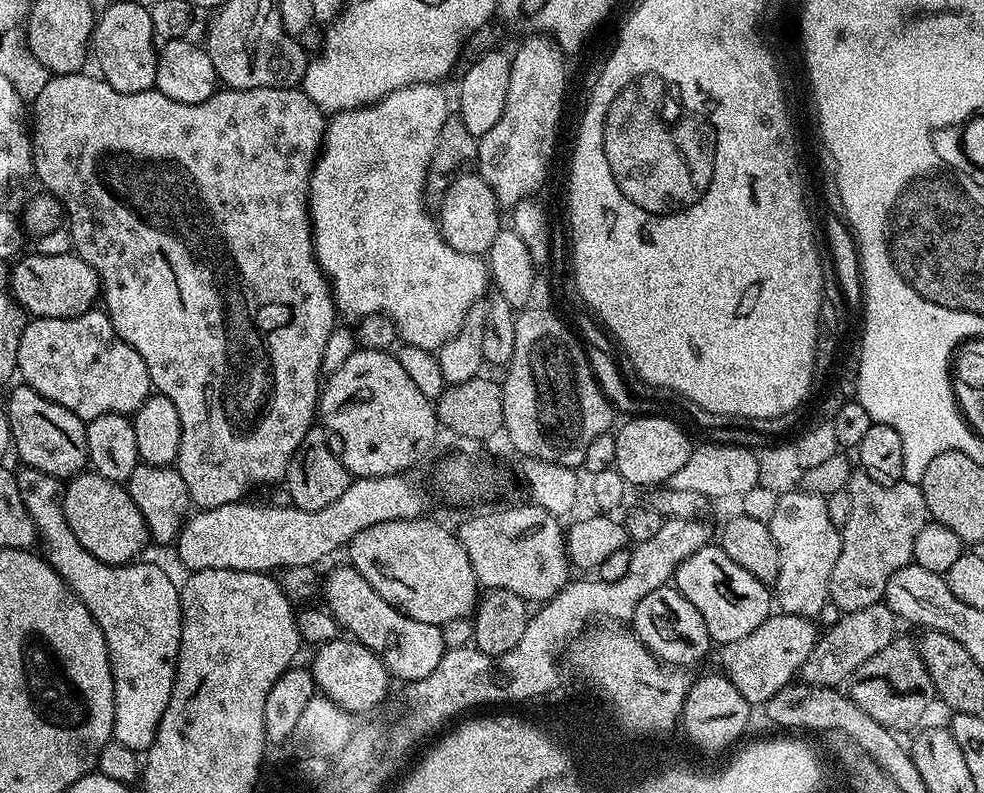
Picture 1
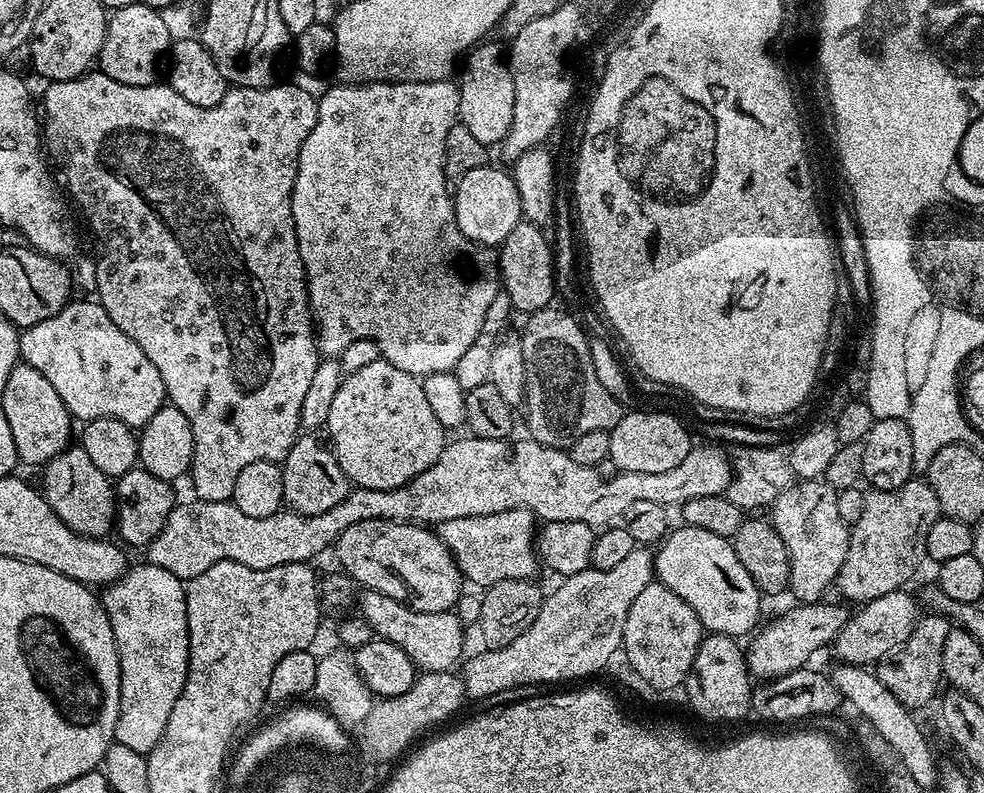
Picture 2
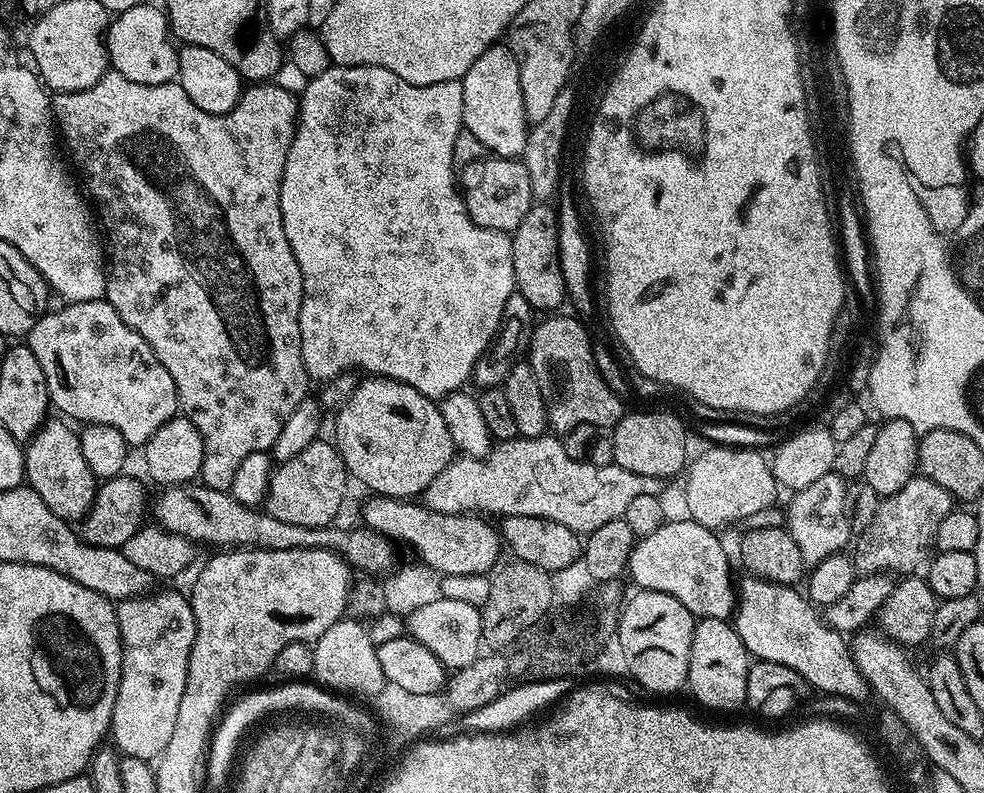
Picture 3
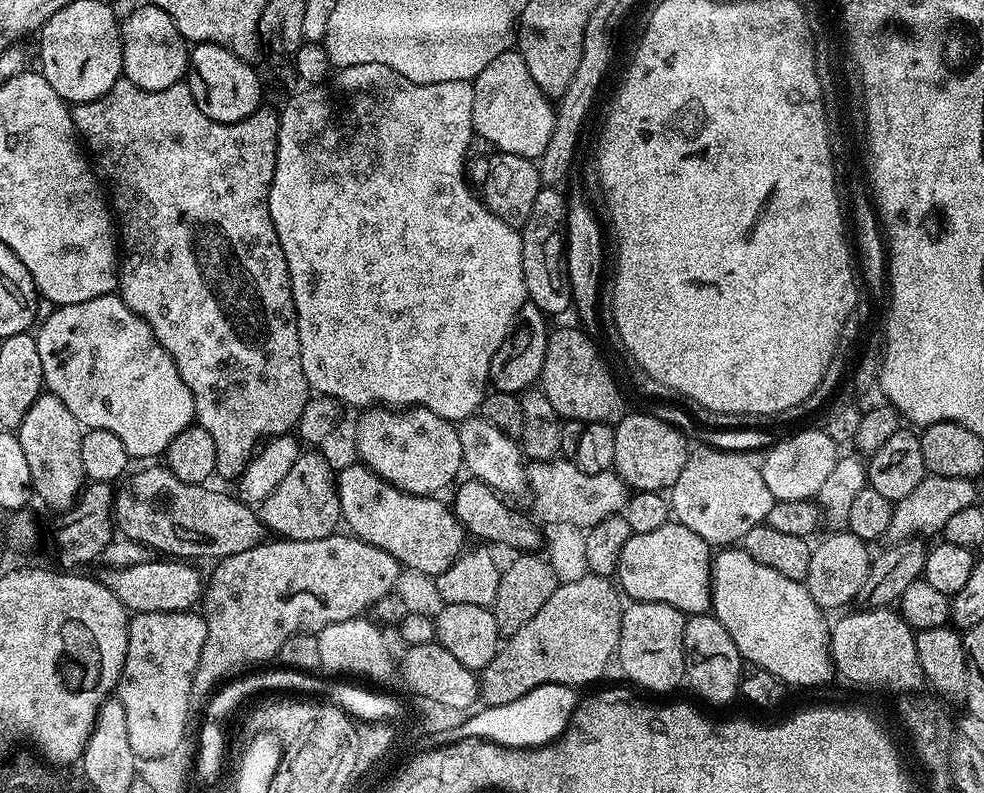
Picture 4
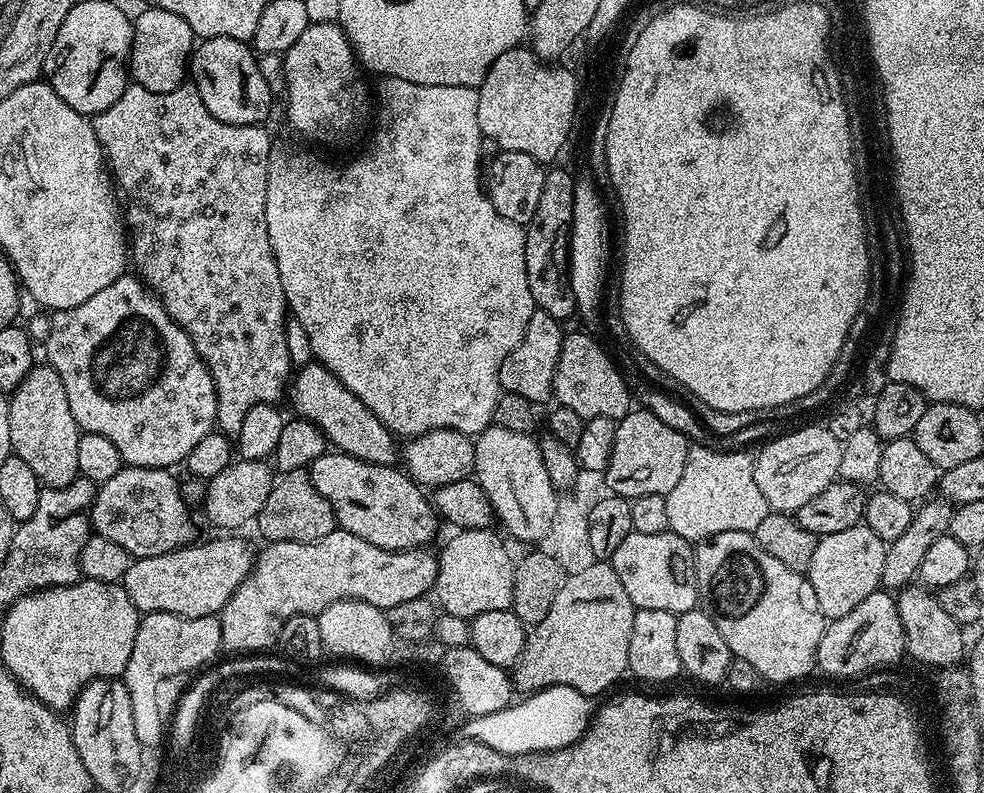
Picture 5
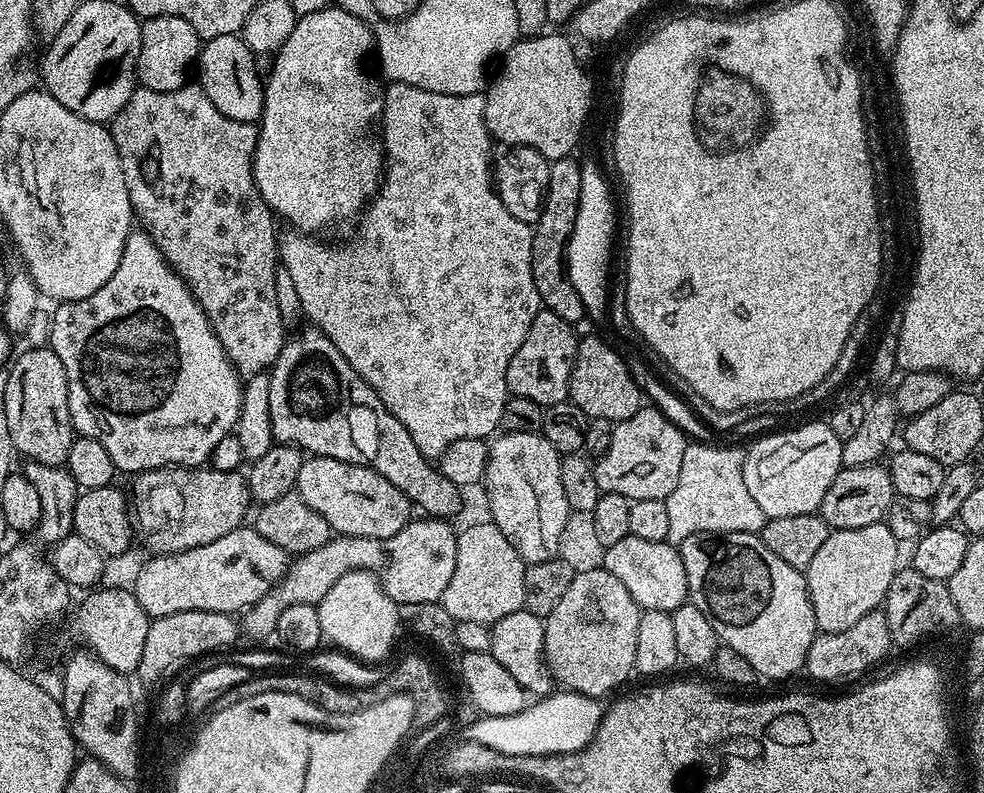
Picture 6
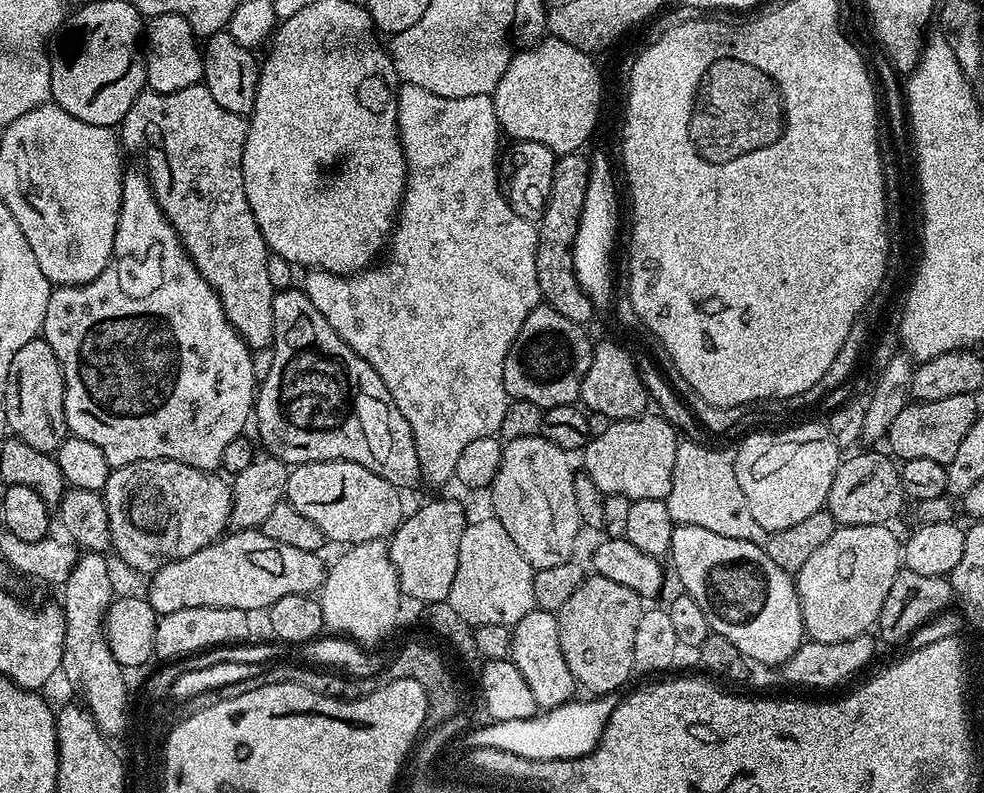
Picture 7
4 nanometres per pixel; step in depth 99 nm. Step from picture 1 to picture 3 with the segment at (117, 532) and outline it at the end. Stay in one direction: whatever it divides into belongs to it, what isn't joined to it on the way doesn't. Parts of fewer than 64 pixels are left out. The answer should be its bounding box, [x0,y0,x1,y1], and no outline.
[24,418,98,522]

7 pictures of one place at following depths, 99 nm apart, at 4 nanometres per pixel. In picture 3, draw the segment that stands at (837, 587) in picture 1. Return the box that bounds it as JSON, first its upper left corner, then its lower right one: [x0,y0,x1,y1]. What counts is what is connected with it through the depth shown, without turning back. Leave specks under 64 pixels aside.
[854,474,953,576]

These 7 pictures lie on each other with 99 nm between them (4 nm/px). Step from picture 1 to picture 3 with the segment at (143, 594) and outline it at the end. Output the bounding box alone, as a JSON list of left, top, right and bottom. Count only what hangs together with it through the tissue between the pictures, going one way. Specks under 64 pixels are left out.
[110,592,196,762]

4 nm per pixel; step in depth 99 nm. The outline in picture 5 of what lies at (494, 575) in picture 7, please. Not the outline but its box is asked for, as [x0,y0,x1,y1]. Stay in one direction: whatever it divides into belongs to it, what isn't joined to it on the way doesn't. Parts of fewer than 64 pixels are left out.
[434,528,516,618]

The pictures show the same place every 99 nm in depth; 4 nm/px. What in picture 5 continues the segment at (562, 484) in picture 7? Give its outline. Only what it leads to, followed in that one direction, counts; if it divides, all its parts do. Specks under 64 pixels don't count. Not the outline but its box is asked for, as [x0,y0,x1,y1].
[474,426,558,546]

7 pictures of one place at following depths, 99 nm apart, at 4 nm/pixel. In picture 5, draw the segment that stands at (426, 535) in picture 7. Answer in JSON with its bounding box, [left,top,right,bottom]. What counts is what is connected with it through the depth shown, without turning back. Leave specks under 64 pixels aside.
[218,530,439,653]

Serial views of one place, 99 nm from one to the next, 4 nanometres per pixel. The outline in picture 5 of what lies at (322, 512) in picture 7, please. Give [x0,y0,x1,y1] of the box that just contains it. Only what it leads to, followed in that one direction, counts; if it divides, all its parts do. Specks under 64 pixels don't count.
[310,450,438,552]

